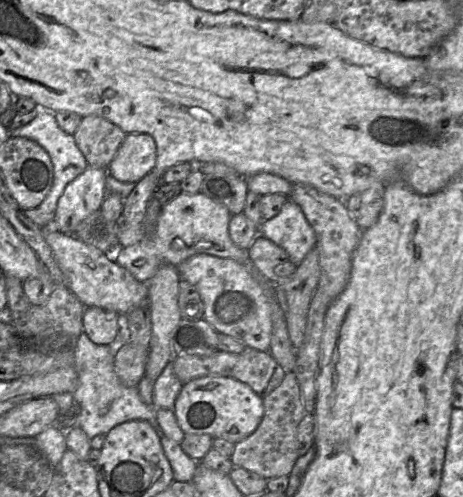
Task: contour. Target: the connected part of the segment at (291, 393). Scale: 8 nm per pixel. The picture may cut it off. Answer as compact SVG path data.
M287 372L282 382L263 397L264 414L256 430L237 442L231 455L233 467L242 467L265 479L288 476L299 457L297 429L307 413L294 372Z

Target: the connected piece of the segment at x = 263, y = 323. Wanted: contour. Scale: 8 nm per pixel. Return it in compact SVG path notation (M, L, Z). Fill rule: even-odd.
M198 254L177 268L180 277L198 290L205 305L204 319L218 333L234 337L249 348L269 351L272 304L263 285L247 266L230 258Z

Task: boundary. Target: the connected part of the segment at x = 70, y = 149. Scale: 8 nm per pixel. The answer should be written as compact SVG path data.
M40 109L36 117L30 122L14 130L10 130L10 135L12 137L25 137L37 142L45 149L51 159L53 166L52 185L44 200L37 207L40 212L46 214L55 213L57 202L66 186L82 174L88 167L88 163L76 145L73 135L66 133L59 127L54 116L55 112L56 111Z

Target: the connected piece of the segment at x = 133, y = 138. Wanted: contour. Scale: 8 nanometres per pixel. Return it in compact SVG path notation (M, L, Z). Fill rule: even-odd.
M130 133L126 135L107 171L121 182L137 183L154 169L156 159L156 143L150 135Z

